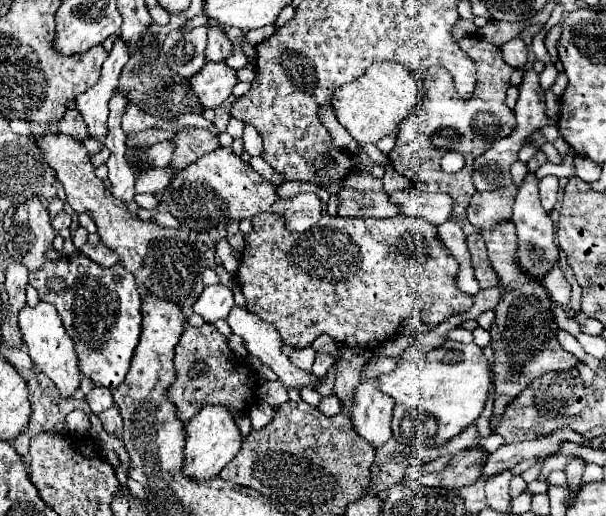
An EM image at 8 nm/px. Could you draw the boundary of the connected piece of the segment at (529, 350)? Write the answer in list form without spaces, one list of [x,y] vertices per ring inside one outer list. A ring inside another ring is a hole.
[[[504,221],[498,225],[498,229],[482,231],[482,237],[486,241],[488,257],[492,267],[496,269],[500,277],[500,285],[506,289],[506,295],[496,307],[496,319],[492,325],[492,349],[494,349],[494,415],[490,421],[490,427],[496,429],[502,413],[506,407],[536,379],[550,371],[570,369],[578,363],[578,359],[570,353],[566,353],[558,341],[558,325],[552,315],[554,301],[550,299],[548,291],[540,285],[540,281],[530,279],[524,271],[514,265],[514,251],[516,251],[516,227],[512,221]]]

